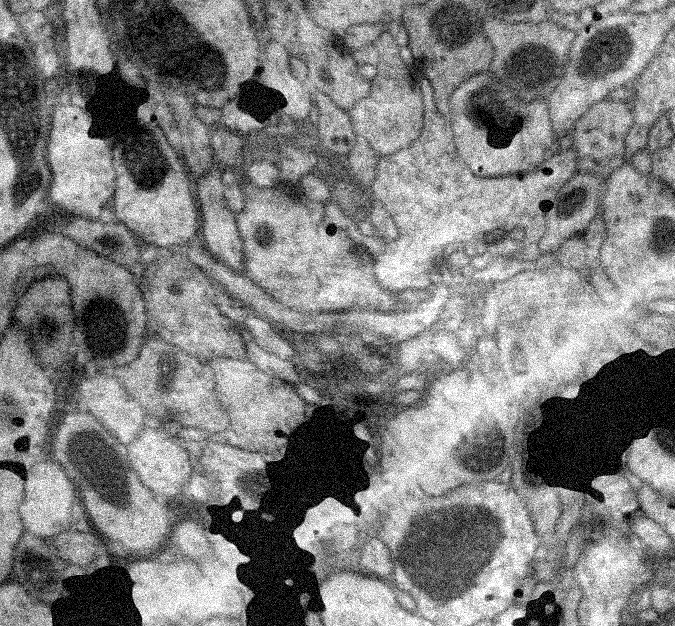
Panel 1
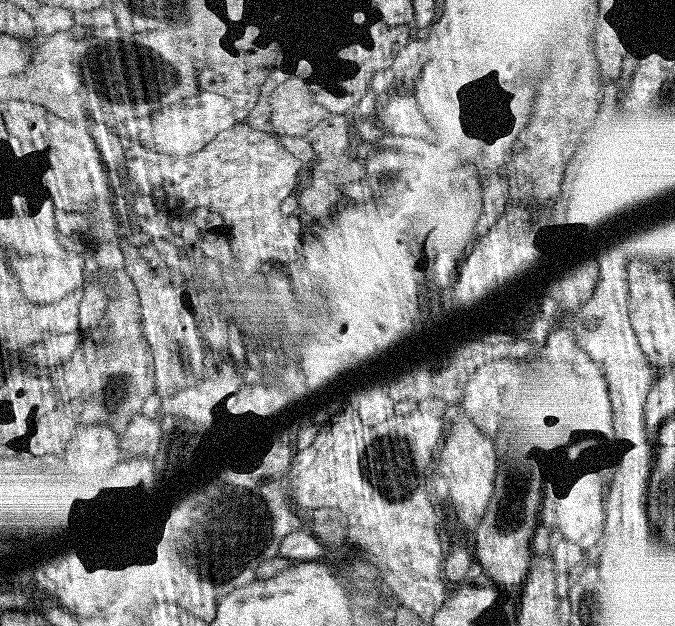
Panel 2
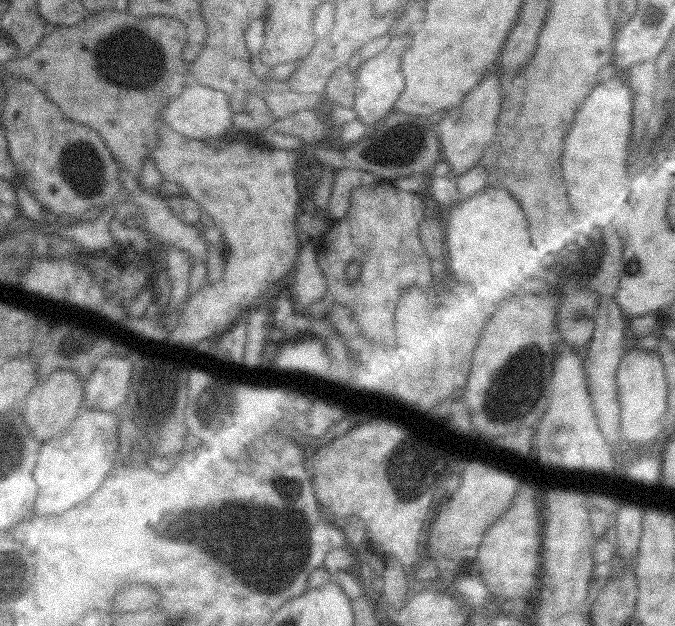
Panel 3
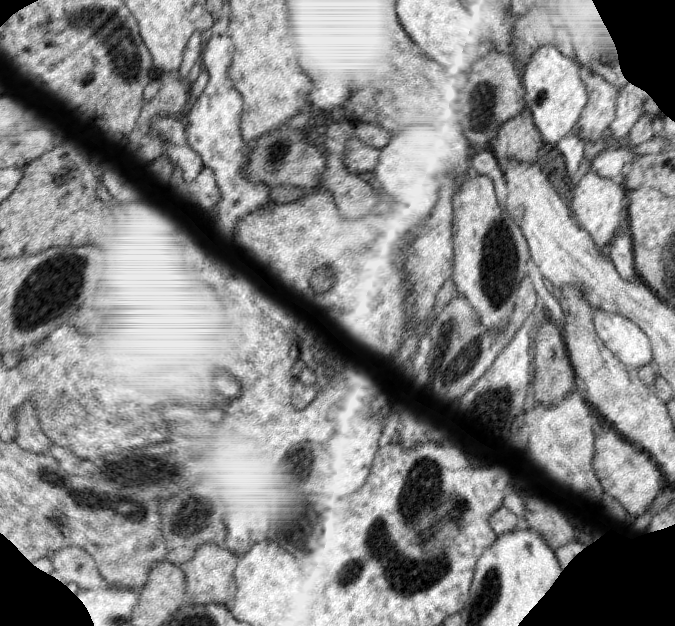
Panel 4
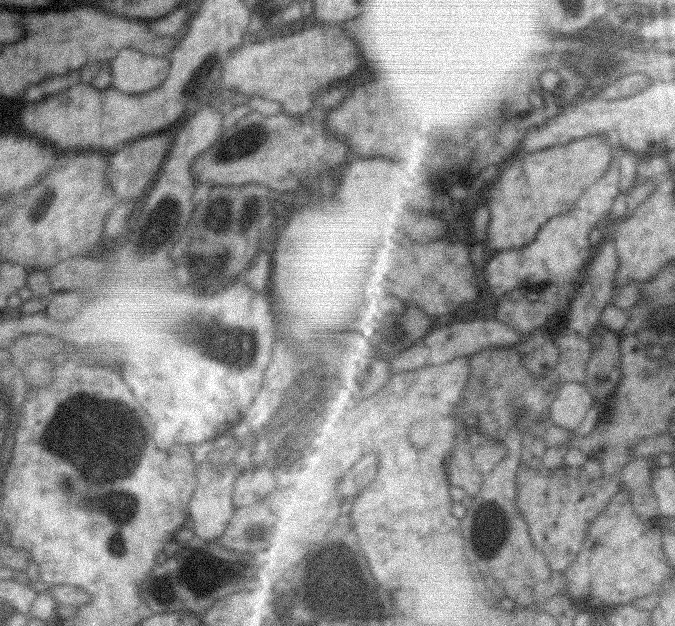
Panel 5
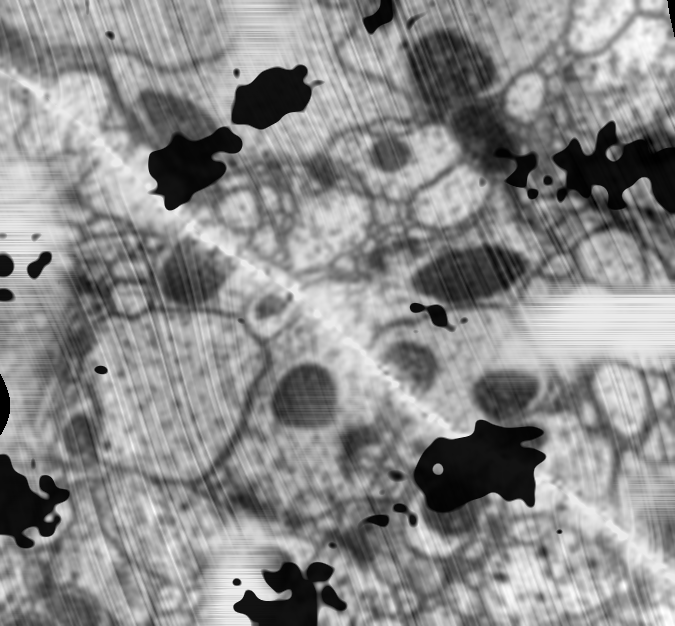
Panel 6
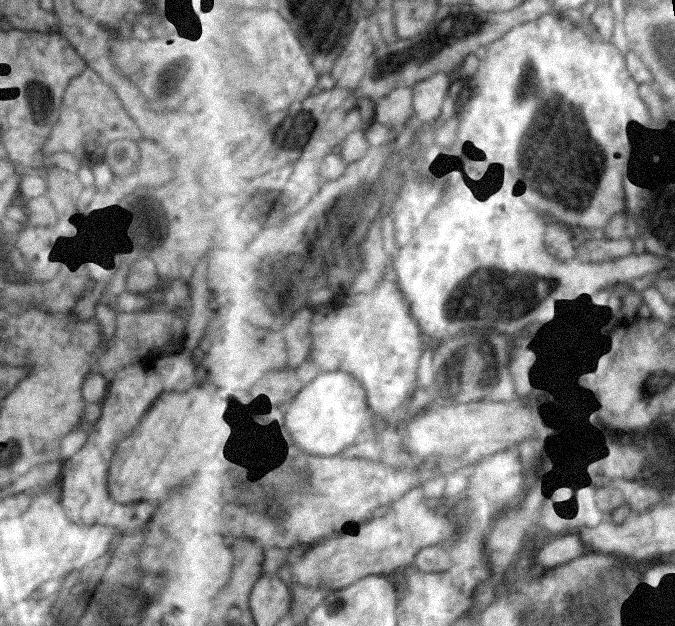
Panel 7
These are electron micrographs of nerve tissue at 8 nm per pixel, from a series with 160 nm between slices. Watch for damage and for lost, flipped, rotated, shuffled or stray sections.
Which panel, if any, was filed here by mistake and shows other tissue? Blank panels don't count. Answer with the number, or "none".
6

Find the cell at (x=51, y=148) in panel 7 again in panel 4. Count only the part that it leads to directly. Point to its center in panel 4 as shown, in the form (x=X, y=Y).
(x=51, y=206)

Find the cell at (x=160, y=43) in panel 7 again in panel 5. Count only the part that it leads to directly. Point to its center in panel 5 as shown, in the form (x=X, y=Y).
(x=494, y=537)

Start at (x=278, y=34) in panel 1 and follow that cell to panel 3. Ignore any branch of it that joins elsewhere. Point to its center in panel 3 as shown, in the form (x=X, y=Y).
(x=353, y=26)

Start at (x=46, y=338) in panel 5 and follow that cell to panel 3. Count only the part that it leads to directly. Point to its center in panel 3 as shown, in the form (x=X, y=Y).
(x=364, y=619)

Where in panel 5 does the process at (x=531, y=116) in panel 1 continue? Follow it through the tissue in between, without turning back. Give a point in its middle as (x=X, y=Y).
(x=572, y=403)

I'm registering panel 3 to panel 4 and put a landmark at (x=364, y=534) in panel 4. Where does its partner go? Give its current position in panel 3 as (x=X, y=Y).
(x=196, y=505)

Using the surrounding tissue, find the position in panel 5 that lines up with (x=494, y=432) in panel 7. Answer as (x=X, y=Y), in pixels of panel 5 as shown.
(x=203, y=161)

